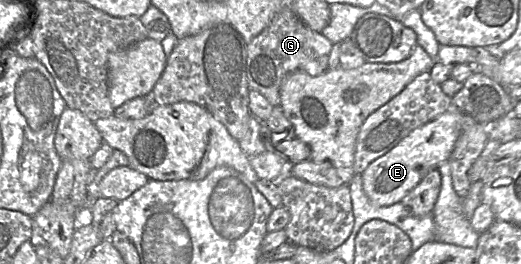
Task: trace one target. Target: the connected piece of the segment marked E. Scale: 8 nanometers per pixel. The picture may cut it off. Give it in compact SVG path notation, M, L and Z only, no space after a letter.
M450 109L434 120L414 129L396 146L377 158L361 173L363 190L377 206L398 203L424 176L448 160L461 132L476 121L468 114Z

